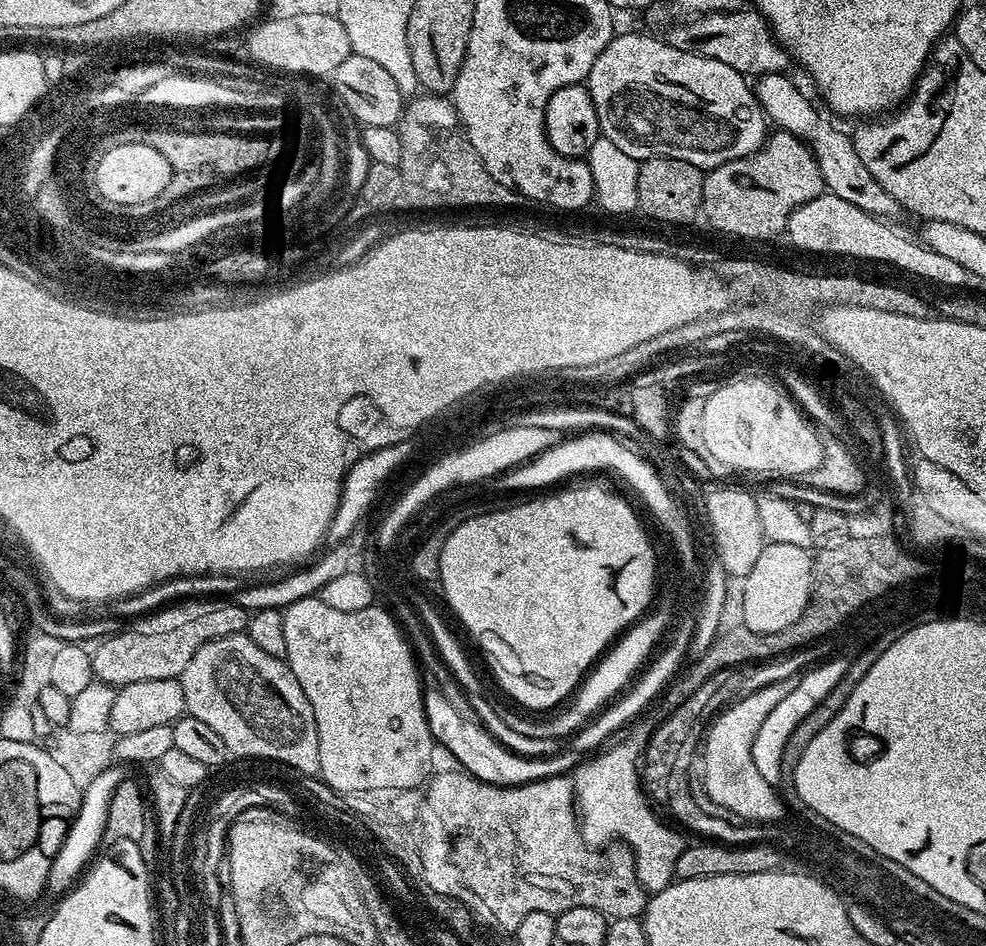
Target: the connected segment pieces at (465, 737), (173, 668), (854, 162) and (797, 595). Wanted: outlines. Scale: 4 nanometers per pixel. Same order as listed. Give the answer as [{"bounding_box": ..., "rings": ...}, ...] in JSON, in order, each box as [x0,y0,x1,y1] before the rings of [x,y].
[{"bounding_box":[414,640,581,787],"rings":[[[420,640],[414,644],[419,663],[423,669],[422,691],[424,693],[424,713],[431,728],[433,739],[440,743],[461,763],[459,764],[472,776],[478,777],[487,784],[512,787],[516,784],[527,784],[534,780],[543,780],[546,777],[567,775],[576,765],[581,763],[581,751],[566,748],[549,757],[521,756],[493,738],[484,726],[477,721],[470,722],[461,715],[461,707],[465,707],[466,696],[460,686],[452,678],[446,665],[440,661],[431,641]]]},{"bounding_box":[92,598,249,686],"rings":[[[188,598],[161,607],[129,628],[101,639],[92,652],[92,674],[97,681],[111,686],[139,680],[175,680],[184,673],[190,658],[206,642],[220,636],[239,636],[247,629],[249,609],[232,598]]]},{"bounding_box":[754,72,902,218],"rings":[[[775,72],[774,74],[762,74],[755,77],[754,91],[756,101],[760,103],[765,117],[779,131],[794,134],[814,154],[818,162],[818,170],[822,170],[822,182],[825,189],[831,195],[842,198],[842,202],[850,202],[850,206],[858,206],[858,210],[869,212],[871,216],[892,218],[888,216],[901,215],[902,209],[899,202],[890,198],[882,186],[866,170],[862,158],[858,158],[858,150],[854,150],[854,142],[851,135],[840,128],[835,128],[810,101],[804,97],[804,92],[791,80],[791,75]]]},{"bounding_box":[740,543,813,632],"rings":[[[765,543],[754,570],[745,576],[743,611],[740,620],[743,627],[755,632],[782,630],[784,624],[796,621],[796,611],[803,608],[804,596],[810,586],[810,568],[813,557],[802,546]]]}]

